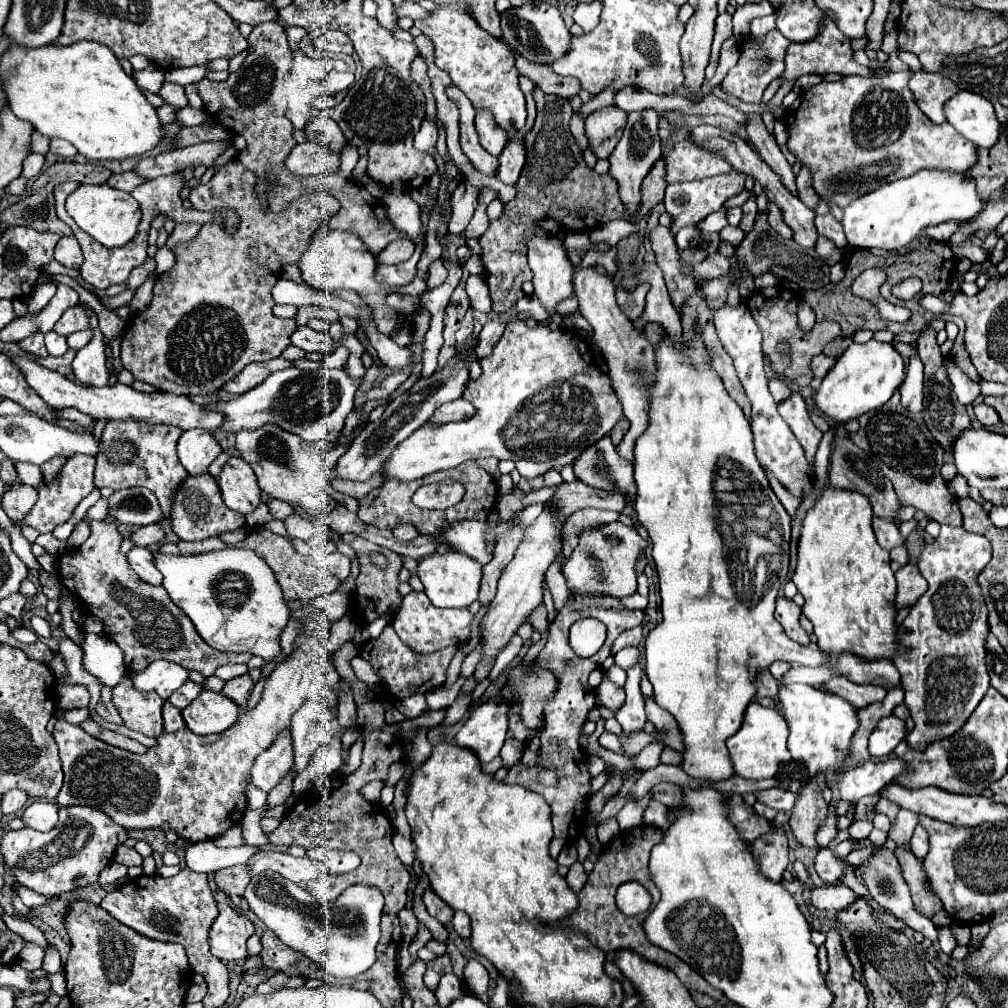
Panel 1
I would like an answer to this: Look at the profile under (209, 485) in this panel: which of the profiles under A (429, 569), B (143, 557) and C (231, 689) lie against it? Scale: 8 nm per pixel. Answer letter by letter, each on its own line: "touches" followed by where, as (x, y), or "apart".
A: apart
B: apart
C: apart

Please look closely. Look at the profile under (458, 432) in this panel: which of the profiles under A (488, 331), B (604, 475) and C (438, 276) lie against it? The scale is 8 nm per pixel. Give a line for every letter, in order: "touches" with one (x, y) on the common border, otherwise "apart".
A: touches (496, 342)
B: touches (591, 444)
C: apart

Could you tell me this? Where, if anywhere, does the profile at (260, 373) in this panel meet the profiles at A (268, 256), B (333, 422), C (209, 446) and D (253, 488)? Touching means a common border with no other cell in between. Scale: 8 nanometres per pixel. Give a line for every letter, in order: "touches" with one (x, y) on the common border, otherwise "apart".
A: touches (247, 365)
B: touches (263, 381)
C: apart
D: apart

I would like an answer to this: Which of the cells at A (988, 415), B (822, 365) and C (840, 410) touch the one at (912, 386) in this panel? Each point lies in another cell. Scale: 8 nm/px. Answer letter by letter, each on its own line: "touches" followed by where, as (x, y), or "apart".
A: apart
B: apart
C: touches (903, 381)

